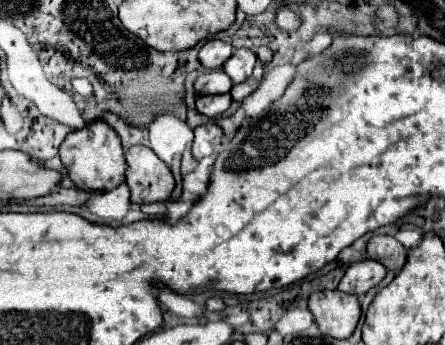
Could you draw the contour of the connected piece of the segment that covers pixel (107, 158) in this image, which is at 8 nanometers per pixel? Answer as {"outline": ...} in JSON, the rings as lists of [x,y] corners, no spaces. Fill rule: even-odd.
{"outline":[[[101,120],[91,122],[83,130],[69,134],[59,148],[59,154],[61,154],[61,162],[63,162],[71,182],[85,192],[99,192],[105,188],[115,188],[125,182],[127,164],[123,158],[121,140],[117,136],[117,132]]]}

